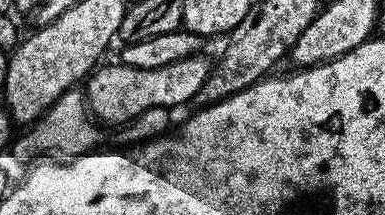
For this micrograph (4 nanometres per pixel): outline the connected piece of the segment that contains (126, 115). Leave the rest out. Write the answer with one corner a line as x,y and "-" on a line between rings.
197,53
192,58
182,58
173,64
165,64
165,68
100,65
85,82
87,109
96,123
104,127
107,125
110,128
122,128
149,108
171,110
175,106
190,103
197,96
197,92
201,92
201,84
205,84
207,73
212,68
212,63
206,62
203,57
202,53

